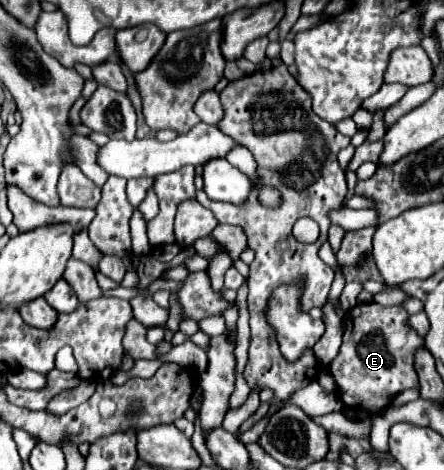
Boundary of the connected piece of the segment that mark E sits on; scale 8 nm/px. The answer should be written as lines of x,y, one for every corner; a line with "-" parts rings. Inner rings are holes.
363,303
349,309
343,317
343,345
339,355
329,363
335,377
339,397
345,407
375,415
391,405
397,393
417,387
417,373
413,369
413,351
423,345
423,339
407,325
409,313
401,305
381,307
377,303

